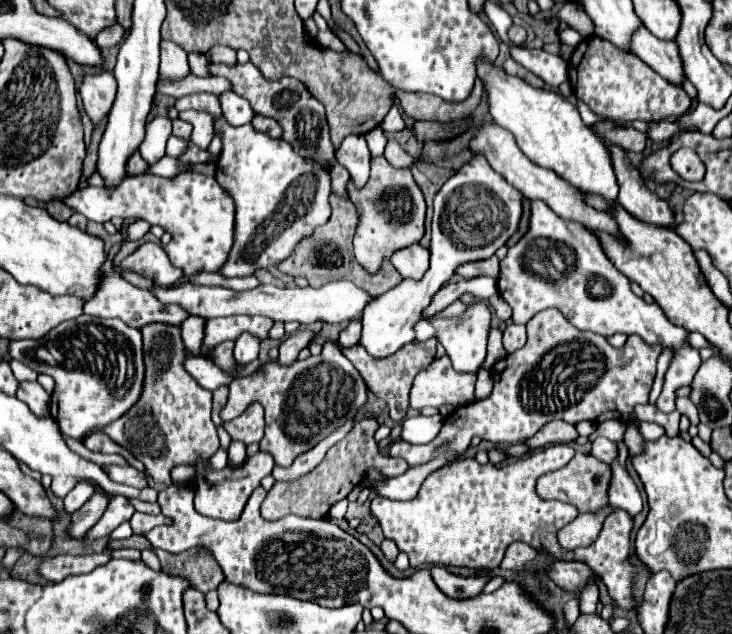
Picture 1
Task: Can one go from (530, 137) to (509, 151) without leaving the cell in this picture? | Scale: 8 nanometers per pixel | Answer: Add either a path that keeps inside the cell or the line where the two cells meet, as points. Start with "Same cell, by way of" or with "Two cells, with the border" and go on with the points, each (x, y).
Two cells, with the border (495, 123), (497, 126), (511, 132), (521, 152), (529, 160), (532, 160), (537, 166), (541, 166), (541, 168), (553, 170)

